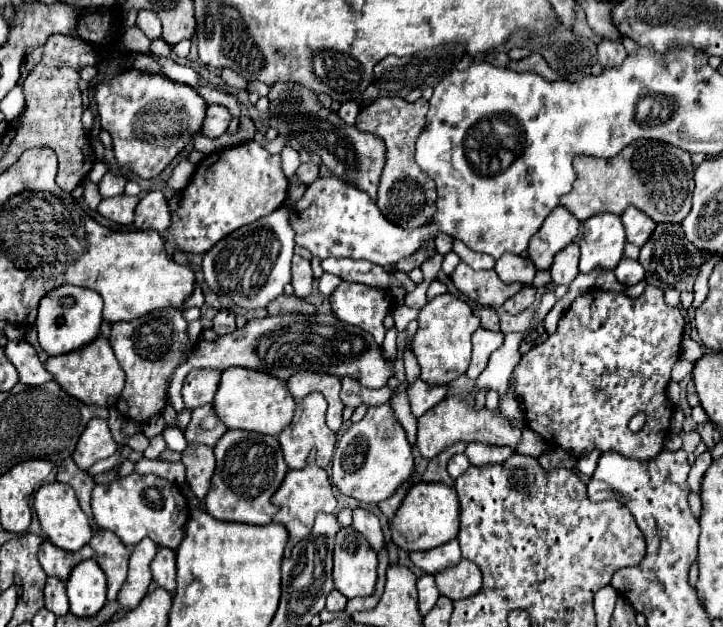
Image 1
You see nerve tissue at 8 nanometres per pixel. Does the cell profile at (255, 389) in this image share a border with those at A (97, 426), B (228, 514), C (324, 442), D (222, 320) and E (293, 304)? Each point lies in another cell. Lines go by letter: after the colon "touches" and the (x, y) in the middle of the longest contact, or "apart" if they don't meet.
A: apart
B: touches (253, 431)
C: touches (290, 421)
D: apart
E: apart

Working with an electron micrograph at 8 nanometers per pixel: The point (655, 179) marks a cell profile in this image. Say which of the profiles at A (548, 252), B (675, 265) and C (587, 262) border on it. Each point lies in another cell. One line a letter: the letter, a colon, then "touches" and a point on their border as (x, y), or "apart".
A: touches (570, 212)
B: touches (668, 222)
C: touches (602, 212)

